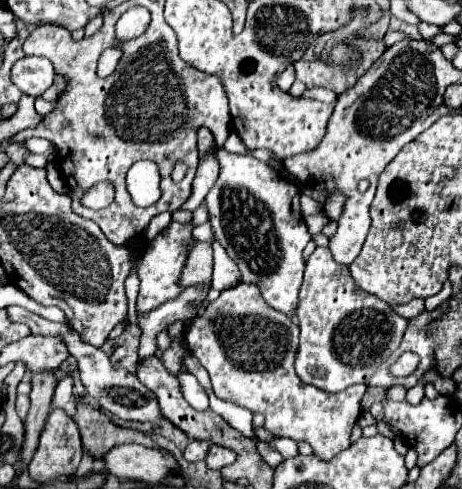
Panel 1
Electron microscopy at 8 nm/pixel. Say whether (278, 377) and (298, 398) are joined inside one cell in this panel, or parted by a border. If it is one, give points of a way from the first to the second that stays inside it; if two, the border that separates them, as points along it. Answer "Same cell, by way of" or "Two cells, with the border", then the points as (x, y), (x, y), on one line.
Same cell, by way of (288, 389)

